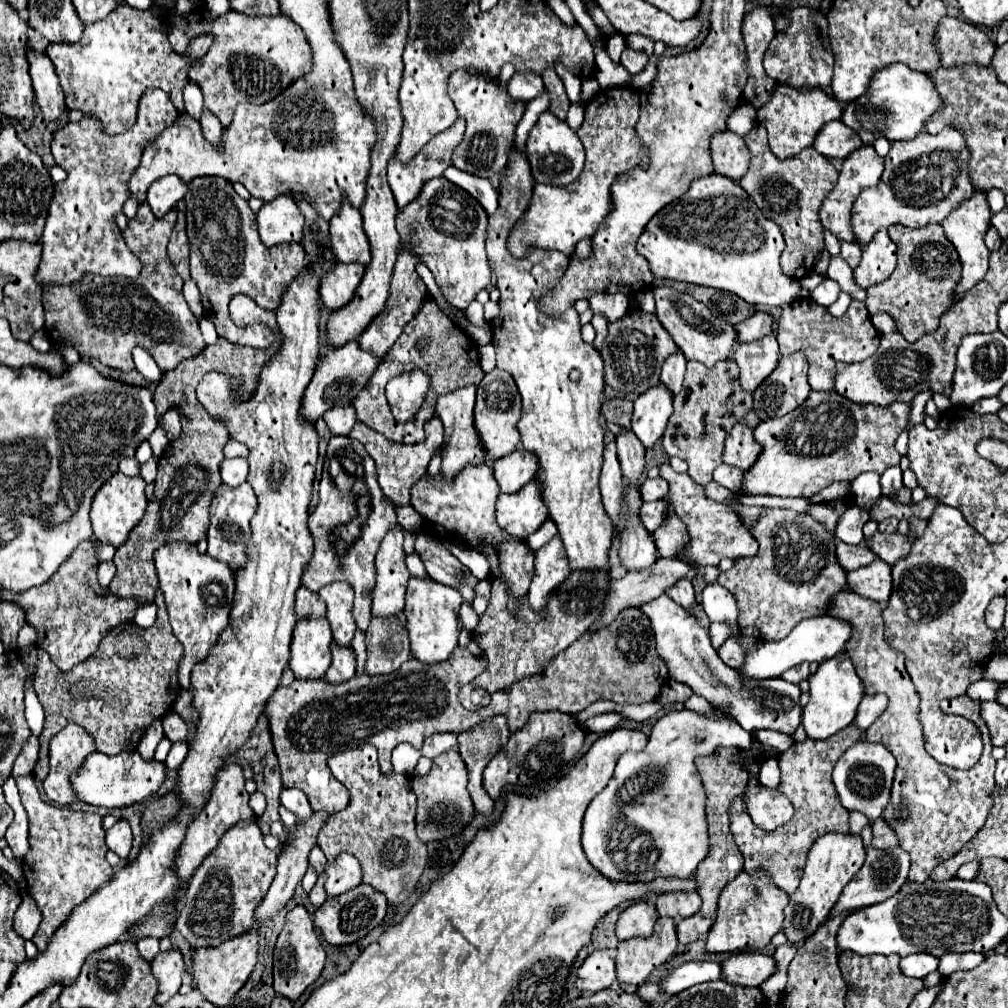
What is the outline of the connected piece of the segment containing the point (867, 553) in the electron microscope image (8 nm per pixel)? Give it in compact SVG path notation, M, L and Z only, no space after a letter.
M838 541L838 545L836 545L836 557L838 557L838 563L844 567L844 571L854 571L860 567L866 567L876 559L876 555L866 545L862 545L862 543L846 545L842 541Z

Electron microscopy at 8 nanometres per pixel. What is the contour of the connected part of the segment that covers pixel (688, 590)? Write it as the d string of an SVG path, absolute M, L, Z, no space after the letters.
M678 579L678 581L666 591L666 595L668 595L670 599L674 599L678 605L686 607L686 609L690 609L690 607L694 605L694 587L692 587L692 583L690 583L688 579Z

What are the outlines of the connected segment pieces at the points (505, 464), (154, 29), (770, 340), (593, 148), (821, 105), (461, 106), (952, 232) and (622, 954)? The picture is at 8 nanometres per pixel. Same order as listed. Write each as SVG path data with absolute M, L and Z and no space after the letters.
M516 449L514 453L496 459L492 469L500 485L500 493L516 493L528 481L532 481L532 473L536 471L536 457L526 453L526 449Z
M124 3L104 21L86 25L78 43L48 45L46 55L60 77L66 107L96 117L102 123L104 133L118 135L136 123L138 101L146 89L162 89L170 95L178 113L186 115L182 91L188 83L188 69L208 53L212 41L212 33L200 35L190 41L186 55L178 55L168 43L162 19L154 17L150 11L144 13Z
M776 335L740 345L736 353L736 363L740 367L740 385L744 387L744 391L752 393L776 369L778 359L780 353L776 345Z
M632 87L602 89L588 105L586 119L578 137L586 149L586 161L580 177L566 187L550 187L536 183L528 209L512 227L506 245L514 257L528 257L532 249L560 251L572 255L576 243L596 233L596 225L610 213L610 185L616 175L646 165L648 157L636 135L640 115L640 95Z
M778 83L774 87L774 93L768 103L764 103L756 111L758 123L762 123L768 131L768 141L770 149L778 159L788 159L800 153L806 147L812 147L818 131L822 129L824 123L832 119L842 117L842 105L828 95L824 89L814 89L814 87L788 87L784 83Z
M464 69L452 73L448 95L454 101L458 115L466 121L466 133L452 155L452 165L460 171L488 179L502 173L508 163L508 155L514 143L514 131L524 115L526 103L512 99L508 91L500 89L494 81L484 81L484 77L468 75Z
M976 191L974 197L970 197L968 201L964 201L964 205L960 205L960 209L954 209L952 217L948 217L948 221L942 223L944 233L946 233L948 241L956 247L958 259L960 259L960 263L962 263L962 277L960 277L958 285L954 287L952 303L960 301L960 299L964 297L964 293L966 293L968 289L972 289L978 281L982 281L984 275L986 275L986 271L988 271L990 251L988 251L988 247L984 245L984 235L986 235L986 231L988 231L990 217L992 217L992 213L990 213L990 209L988 209L984 191Z
M658 917L654 933L646 939L634 937L618 943L616 949L616 973L618 981L640 987L648 975L664 961L676 955L676 923L670 917Z

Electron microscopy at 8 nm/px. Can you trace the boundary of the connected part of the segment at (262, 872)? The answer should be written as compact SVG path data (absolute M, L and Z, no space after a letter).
M240 821L230 827L190 879L176 919L176 929L192 947L216 947L238 933L246 933L256 921L256 907L272 885L276 861L278 853L264 847L256 821Z

